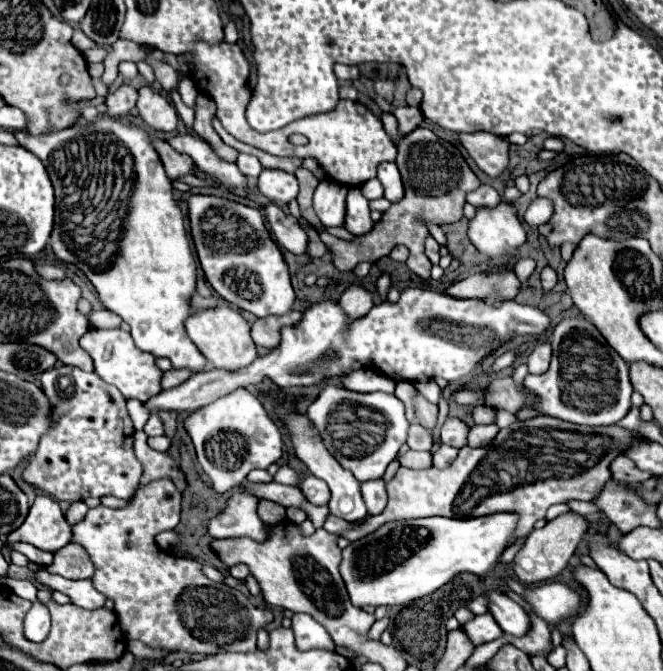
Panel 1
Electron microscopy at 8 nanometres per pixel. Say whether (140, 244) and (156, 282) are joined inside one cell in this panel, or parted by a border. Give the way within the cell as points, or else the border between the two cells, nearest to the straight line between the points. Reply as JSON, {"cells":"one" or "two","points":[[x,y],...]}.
{"cells":"one","points":[[154,277]]}

